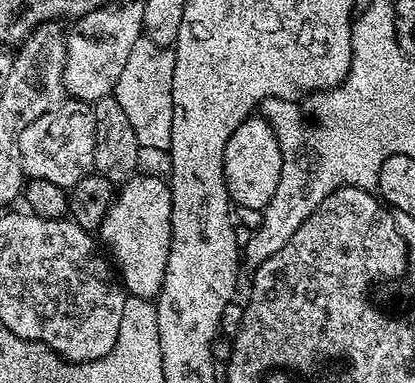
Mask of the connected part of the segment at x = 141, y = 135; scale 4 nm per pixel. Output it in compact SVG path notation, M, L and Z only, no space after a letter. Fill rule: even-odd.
M141 36L135 47L131 47L127 67L123 67L123 75L119 75L119 83L115 83L111 95L127 114L142 150L168 150L173 118L173 53L168 48L156 45L149 37Z

